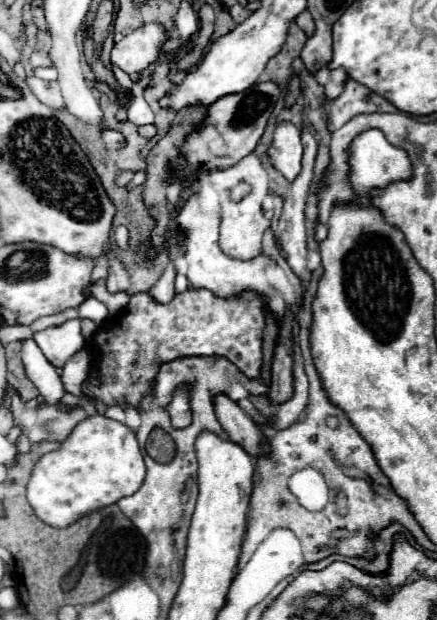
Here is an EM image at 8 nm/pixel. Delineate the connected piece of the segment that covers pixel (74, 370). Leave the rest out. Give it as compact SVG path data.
M81 349L73 359L69 359L61 371L61 381L63 381L63 387L77 395L82 399L87 399L87 396L84 394L83 381L87 379L89 375L89 367L91 367L91 353L89 349Z

